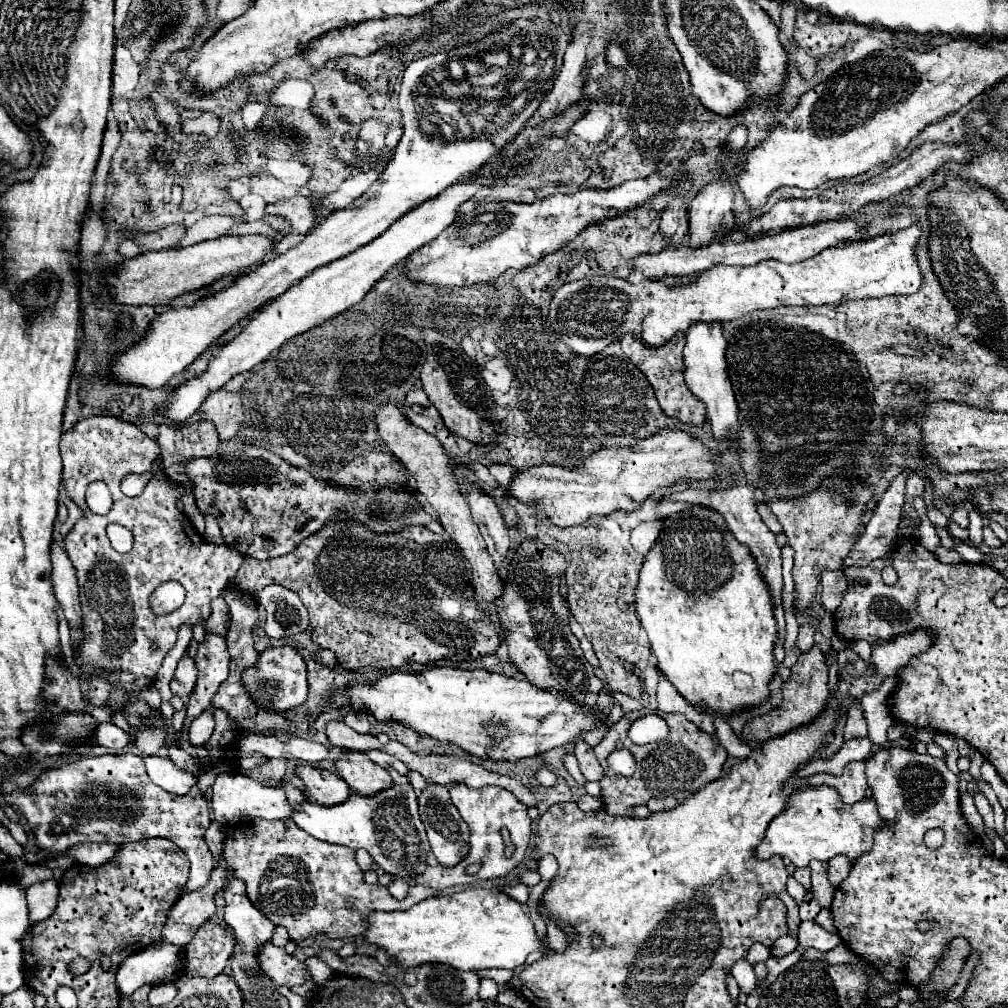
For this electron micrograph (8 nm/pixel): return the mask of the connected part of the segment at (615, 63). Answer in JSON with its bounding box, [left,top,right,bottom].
[606,42,628,68]

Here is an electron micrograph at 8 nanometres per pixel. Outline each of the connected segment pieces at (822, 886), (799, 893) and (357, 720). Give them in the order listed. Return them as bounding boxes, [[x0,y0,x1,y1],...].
[[810,862,834,908],[788,876,806,904],[346,710,372,734]]

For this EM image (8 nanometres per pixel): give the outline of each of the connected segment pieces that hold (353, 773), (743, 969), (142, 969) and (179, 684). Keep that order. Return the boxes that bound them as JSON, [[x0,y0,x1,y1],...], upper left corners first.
[[336,750,394,796],[732,958,758,996],[116,948,180,996],[170,656,196,700]]

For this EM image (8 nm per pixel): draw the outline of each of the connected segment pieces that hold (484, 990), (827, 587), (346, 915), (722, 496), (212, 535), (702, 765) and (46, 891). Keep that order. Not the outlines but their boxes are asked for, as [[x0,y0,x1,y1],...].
[[480,978,498,1000],[820,570,848,612],[224,820,440,942],[680,476,786,642],[204,516,224,542],[594,710,728,818],[26,880,58,924]]

